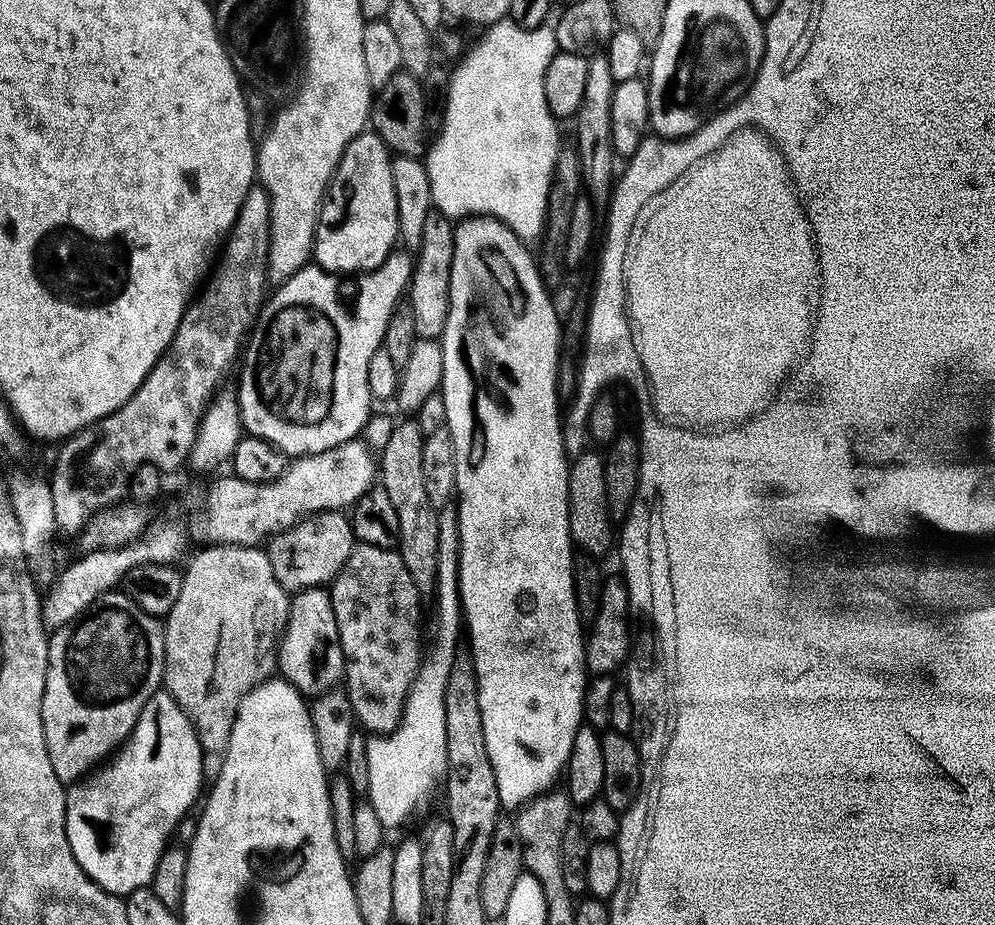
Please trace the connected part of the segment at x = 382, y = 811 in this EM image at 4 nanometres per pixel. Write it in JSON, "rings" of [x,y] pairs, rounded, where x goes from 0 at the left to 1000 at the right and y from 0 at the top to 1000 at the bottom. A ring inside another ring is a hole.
{"rings":[[[447,547],[440,554],[440,621],[438,622],[438,671],[434,675],[434,693],[429,693],[428,708],[423,712],[422,726],[412,742],[404,776],[396,790],[388,796],[375,795],[370,803],[371,852],[368,857],[369,868],[376,871],[380,889],[388,897],[394,897],[406,891],[430,864],[434,855],[439,855],[447,838],[448,824],[448,737],[452,737],[452,723],[460,704],[460,692],[464,690],[464,663],[462,661],[462,563],[457,548]]]}

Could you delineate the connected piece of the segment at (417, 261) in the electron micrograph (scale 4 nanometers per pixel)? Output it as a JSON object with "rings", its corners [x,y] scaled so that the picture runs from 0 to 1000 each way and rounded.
{"rings":[[[443,229],[428,231],[428,245],[424,248],[424,262],[416,277],[414,301],[408,312],[408,326],[416,335],[416,357],[423,368],[441,368],[448,357],[452,335],[452,288],[456,283],[455,239]]]}

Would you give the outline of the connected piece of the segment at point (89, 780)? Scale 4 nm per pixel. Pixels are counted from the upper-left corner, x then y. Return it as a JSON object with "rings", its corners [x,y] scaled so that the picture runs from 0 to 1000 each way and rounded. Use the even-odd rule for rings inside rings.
{"rings":[[[164,746],[157,747],[147,759],[147,763],[143,768],[139,781],[134,785],[132,794],[129,795],[129,799],[125,801],[120,812],[104,828],[97,829],[91,837],[77,843],[75,848],[67,853],[66,902],[70,910],[70,919],[74,919],[74,928],[78,928],[78,936],[82,936],[82,941],[86,941],[86,945],[91,951],[98,954],[101,960],[105,960],[108,964],[113,964],[116,969],[122,971],[140,960],[150,959],[153,955],[155,936],[159,936],[159,928],[165,922],[165,918],[170,916],[171,909],[174,907],[177,898],[177,892],[181,890],[182,884],[190,881],[190,879],[194,877],[193,868],[195,868],[197,864],[199,864],[198,866],[202,864],[203,853],[206,851],[205,846],[207,848],[207,840],[205,837],[205,812],[199,802],[199,794],[195,789],[191,776],[185,771],[183,763],[179,761],[177,756],[173,754],[170,748]]]}

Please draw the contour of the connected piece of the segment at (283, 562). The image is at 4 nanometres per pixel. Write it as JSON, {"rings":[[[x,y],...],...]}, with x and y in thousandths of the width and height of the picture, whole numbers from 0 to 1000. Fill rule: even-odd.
{"rings":[[[345,552],[320,554],[316,558],[308,558],[301,562],[293,571],[286,575],[279,575],[268,585],[267,596],[275,614],[275,625],[279,625],[279,634],[283,634],[286,640],[296,642],[309,636],[325,636],[333,632],[338,622],[348,612],[348,603],[352,603],[354,594],[360,585],[354,575],[354,563]]]}

